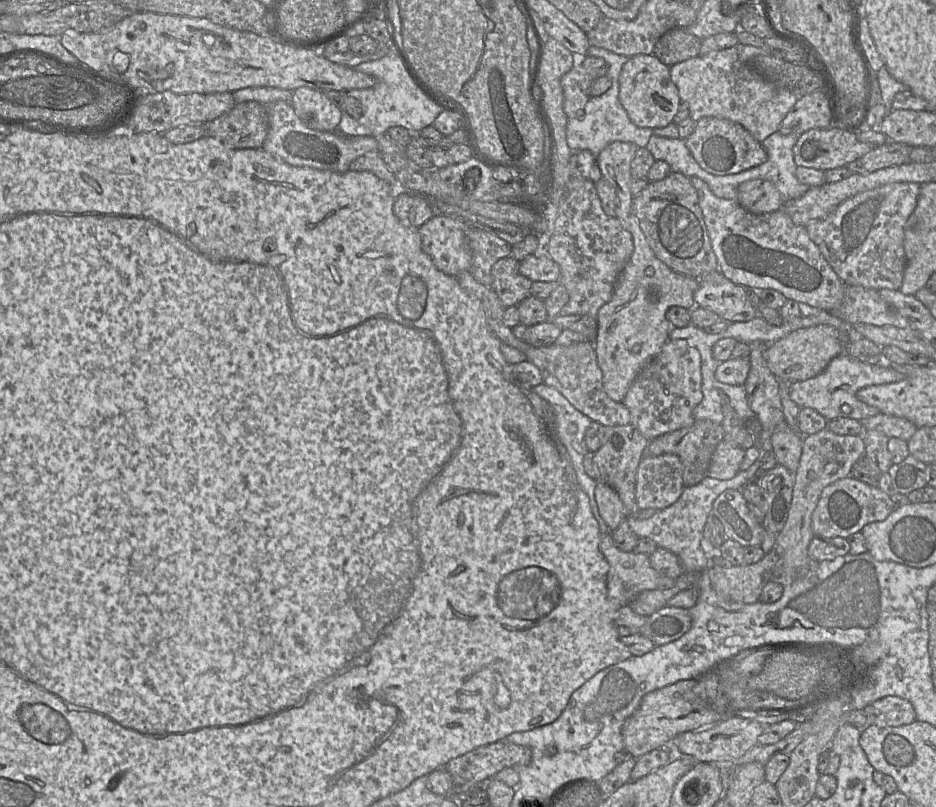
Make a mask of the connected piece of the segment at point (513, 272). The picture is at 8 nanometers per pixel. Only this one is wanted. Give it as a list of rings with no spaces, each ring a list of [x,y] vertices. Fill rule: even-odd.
[[[512,256],[498,260],[492,267],[495,291],[504,308],[518,306],[530,295],[533,282],[519,273],[520,262]]]

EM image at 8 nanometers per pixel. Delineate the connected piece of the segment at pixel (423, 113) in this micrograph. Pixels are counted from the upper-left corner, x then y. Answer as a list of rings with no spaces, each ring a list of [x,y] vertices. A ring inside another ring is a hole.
[[[393,51],[378,60],[364,62],[351,68],[373,76],[376,84],[372,88],[347,91],[349,96],[361,102],[363,115],[359,119],[354,119],[341,109],[341,121],[336,133],[346,136],[376,137],[385,134],[394,126],[402,126],[410,132],[418,132],[432,125],[441,113],[440,108],[414,84],[402,61]]]

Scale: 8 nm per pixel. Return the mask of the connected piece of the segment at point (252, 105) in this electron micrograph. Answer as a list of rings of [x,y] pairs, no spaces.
[[[257,101],[236,103],[227,113],[206,124],[206,134],[232,149],[261,148],[268,134],[266,106]]]

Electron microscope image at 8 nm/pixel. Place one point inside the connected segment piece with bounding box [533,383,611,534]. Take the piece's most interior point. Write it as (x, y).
(570, 425)

